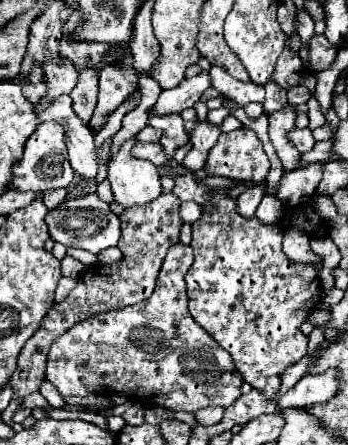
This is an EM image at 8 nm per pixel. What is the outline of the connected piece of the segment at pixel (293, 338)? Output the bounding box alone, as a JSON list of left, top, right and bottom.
[185,190,327,400]

